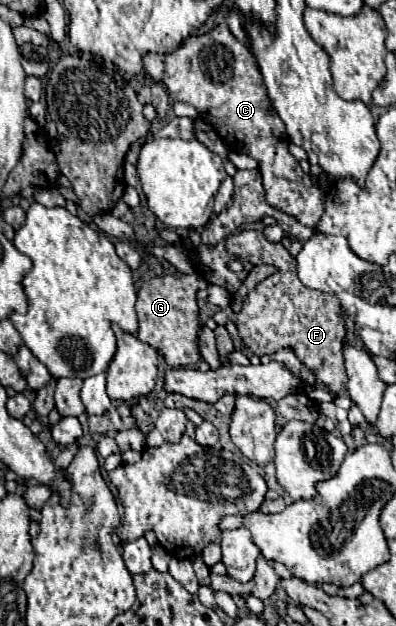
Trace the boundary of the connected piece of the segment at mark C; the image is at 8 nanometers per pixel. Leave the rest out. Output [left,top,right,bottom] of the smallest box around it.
[143,25,325,225]

